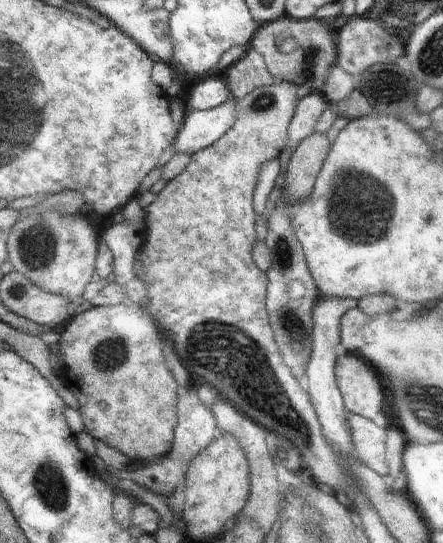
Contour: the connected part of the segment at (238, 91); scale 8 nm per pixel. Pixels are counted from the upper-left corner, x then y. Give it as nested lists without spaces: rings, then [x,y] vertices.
[[[252,48],[228,69],[228,88],[236,101],[243,99],[255,88],[270,86],[275,79],[267,73],[262,57]]]

